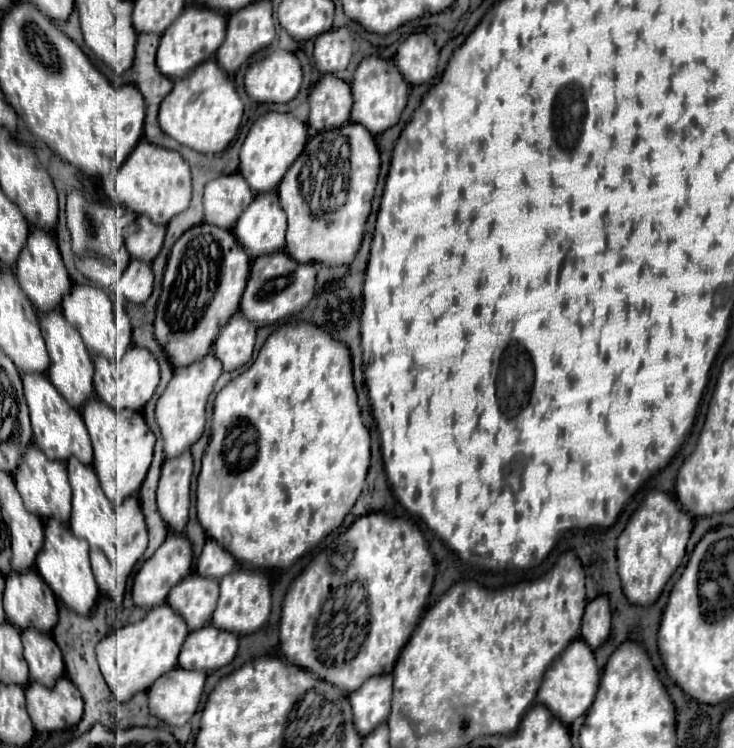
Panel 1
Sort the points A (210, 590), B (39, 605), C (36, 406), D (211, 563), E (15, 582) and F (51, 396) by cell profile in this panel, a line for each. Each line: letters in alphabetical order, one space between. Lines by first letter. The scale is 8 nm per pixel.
A
B E
C F
D

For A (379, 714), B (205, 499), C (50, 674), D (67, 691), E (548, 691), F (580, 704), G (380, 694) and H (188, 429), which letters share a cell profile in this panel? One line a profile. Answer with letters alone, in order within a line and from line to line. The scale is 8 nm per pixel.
A G
B
C
D
E F
H

